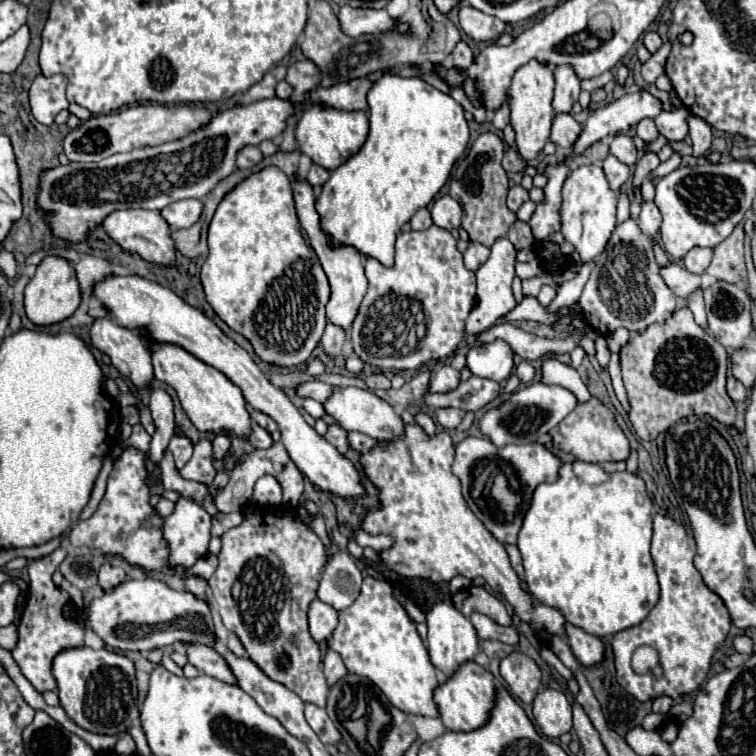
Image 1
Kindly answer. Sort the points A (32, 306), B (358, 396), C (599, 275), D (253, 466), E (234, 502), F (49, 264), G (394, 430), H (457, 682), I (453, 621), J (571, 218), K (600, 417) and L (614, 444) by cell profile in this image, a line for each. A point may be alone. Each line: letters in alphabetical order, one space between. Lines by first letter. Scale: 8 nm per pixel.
A F
B G
C
D E
H
I
J
K L

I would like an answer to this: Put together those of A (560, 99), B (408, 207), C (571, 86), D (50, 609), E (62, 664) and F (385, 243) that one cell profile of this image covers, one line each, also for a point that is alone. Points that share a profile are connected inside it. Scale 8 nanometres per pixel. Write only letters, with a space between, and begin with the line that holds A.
A C
B F
D
E

